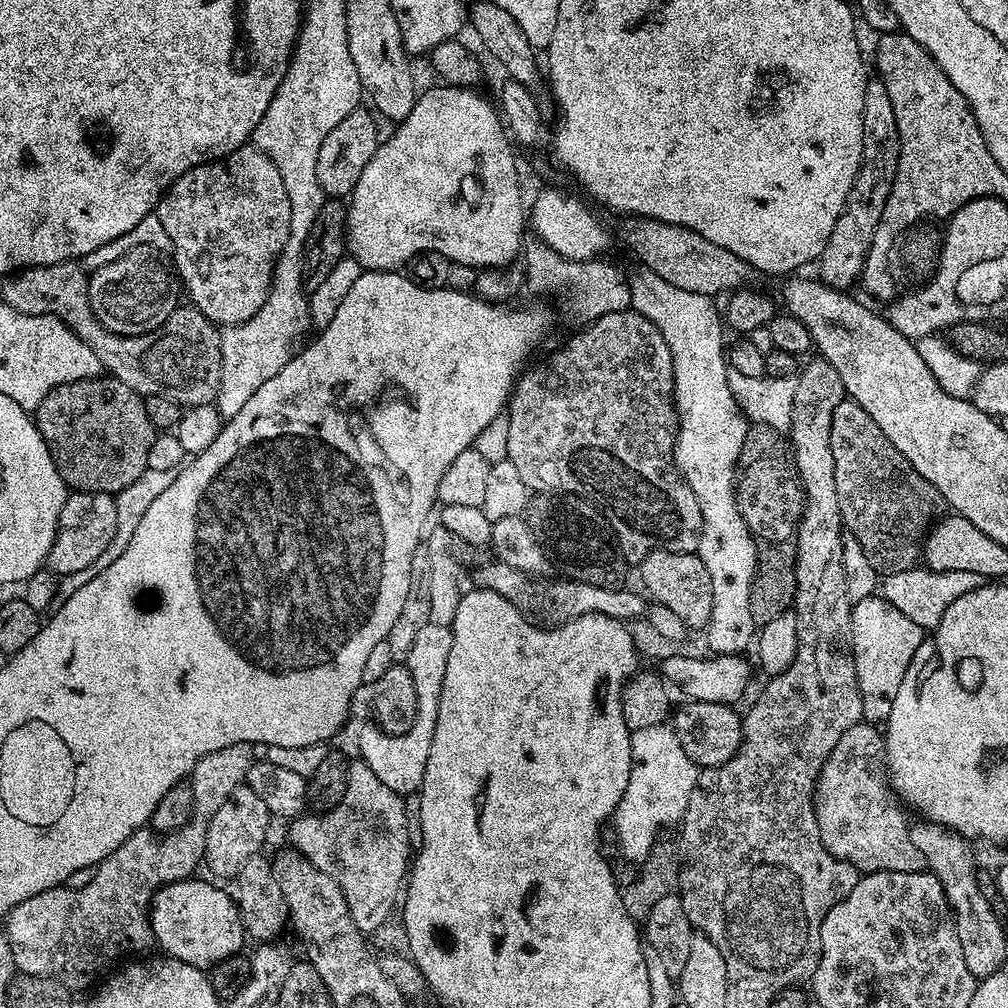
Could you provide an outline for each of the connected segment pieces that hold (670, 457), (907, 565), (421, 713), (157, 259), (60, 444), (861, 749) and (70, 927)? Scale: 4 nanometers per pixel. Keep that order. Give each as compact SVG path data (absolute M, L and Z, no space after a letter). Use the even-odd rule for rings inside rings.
M634 311L615 312L614 314L606 314L602 318L591 321L581 332L576 332L564 345L561 346L557 352L552 352L545 358L541 364L536 364L532 368L532 372L527 370L519 373L518 379L513 387L512 395L506 405L506 420L508 416L508 429L504 432L504 448L506 451L506 458L510 462L514 462L514 466L518 469L518 475L522 478L522 482L526 482L526 486L533 493L536 494L563 494L565 496L581 496L583 500L588 501L589 504L593 504L604 517L608 519L608 524L611 526L613 532L616 533L616 538L619 547L623 549L625 553L630 554L634 558L633 561L639 562L644 559L650 552L657 552L658 549L670 550L671 552L696 552L700 547L700 535L702 534L702 510L698 506L698 498L696 492L690 490L690 486L685 482L683 476L680 475L679 468L676 467L676 457L674 455L676 450L676 434L678 431L678 421L676 419L676 405L674 403L674 397L672 391L674 390L674 362L670 358L670 346L666 346L666 338L662 338L662 334L658 330L658 326L654 326L654 322L650 322L650 318L646 318L642 314L638 314Z
M893 445L884 446L884 466L862 466L854 470L850 466L850 484L838 486L838 506L843 527L858 540L867 561L879 574L910 570L921 563L922 545L938 516L932 509L932 500L934 493L930 482L918 475Z
M428 623L422 626L422 630L418 630L418 634L414 637L414 646L411 650L413 657L420 656L420 664L413 663L411 665L412 677L416 683L416 692L420 695L420 705L416 711L416 717L412 723L412 728L406 730L406 734L401 736L390 736L382 729L377 728L374 724L367 722L361 723L360 727L360 752L359 759L366 762L366 766L370 766L370 770L374 770L374 774L378 774L378 778L382 782L386 782L386 786L390 786L390 790L401 794L409 792L419 792L420 783L426 774L426 758L430 758L430 742L434 738L434 722L438 718L438 702L442 694L442 678L446 678L446 662L450 659L450 646L452 645L452 630L447 624Z
M136 242L121 256L108 260L88 277L88 297L92 313L109 332L137 336L152 332L177 308L178 277L174 264L161 249L148 242Z
M107 374L50 390L37 406L34 419L52 451L58 474L69 489L78 492L117 494L133 485L148 469L150 446L158 434L146 414L144 397Z
M861 722L850 726L842 738L838 738L838 746L830 750L830 758L822 766L820 776L816 779L816 817L818 818L818 834L822 838L822 846L836 860L844 860L856 867L857 872L923 872L926 865L918 846L908 833L909 821L904 820L902 813L896 809L897 797L888 782L888 765L884 755L885 733L875 724Z
M231 744L222 750L206 754L198 761L194 773L196 805L192 821L186 826L176 832L163 834L153 832L148 826L139 828L137 832L130 834L130 838L126 838L126 842L122 842L122 846L118 846L118 850L114 850L114 854L96 865L94 878L84 888L51 888L14 906L14 910L10 910L6 917L8 925L3 925L2 930L8 936L10 954L16 964L17 973L25 976L48 976L51 980L65 984L69 990L88 987L91 989L113 967L111 964L115 960L123 961L125 958L135 957L132 956L135 952L144 952L148 947L153 947L152 924L148 921L152 897L159 888L165 888L166 885L179 880L187 880L195 873L192 871L196 867L201 867L208 819L214 814L214 810L218 810L218 806L222 806L222 802L226 802L226 798L230 798L230 794L234 794L236 788L247 781L248 767L254 763L252 752L253 745Z

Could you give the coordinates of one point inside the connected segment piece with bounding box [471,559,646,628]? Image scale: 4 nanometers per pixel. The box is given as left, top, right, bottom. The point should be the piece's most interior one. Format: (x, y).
(548, 603)

